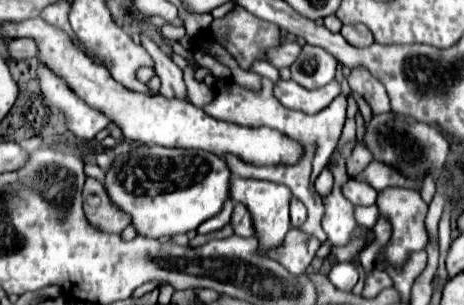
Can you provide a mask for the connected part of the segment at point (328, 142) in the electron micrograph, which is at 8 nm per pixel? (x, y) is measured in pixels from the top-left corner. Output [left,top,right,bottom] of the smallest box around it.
[203,78,347,242]

